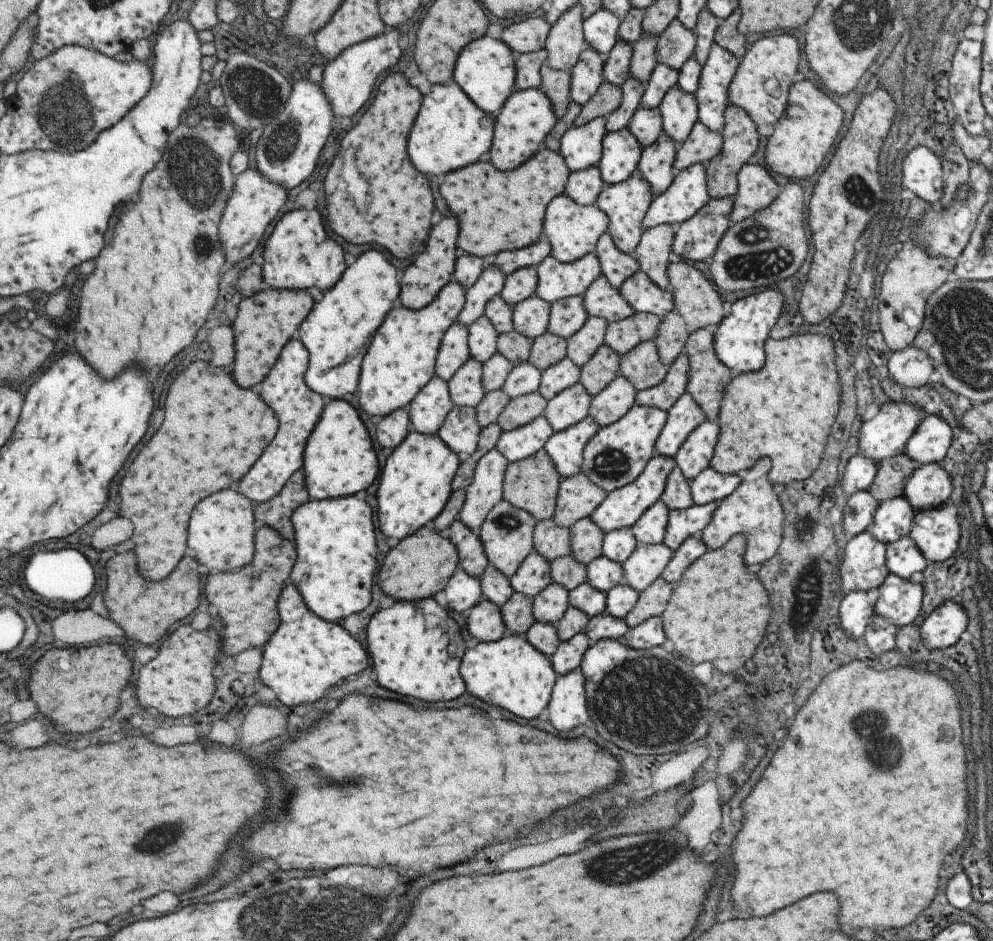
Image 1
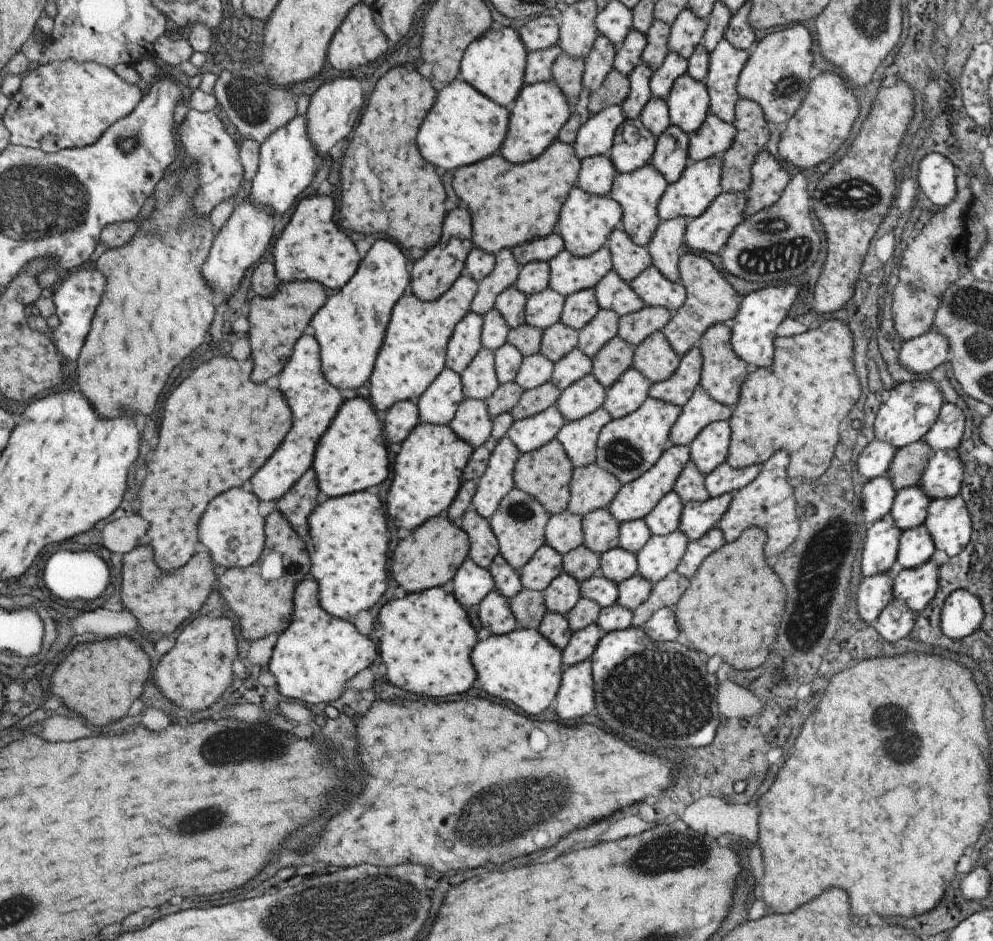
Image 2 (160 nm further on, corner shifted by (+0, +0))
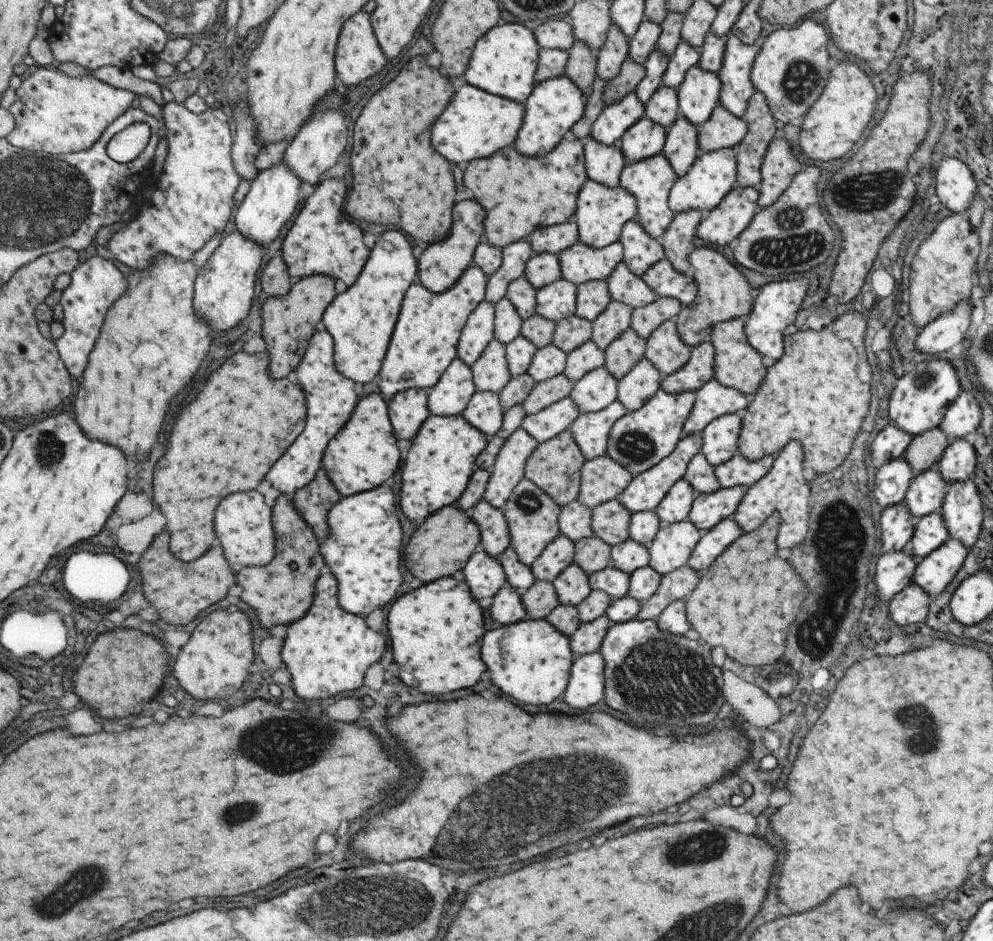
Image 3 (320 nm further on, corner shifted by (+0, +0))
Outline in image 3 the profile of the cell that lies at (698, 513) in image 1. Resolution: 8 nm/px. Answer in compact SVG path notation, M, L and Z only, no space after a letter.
M737 485L698 493L692 500L688 519L695 528L706 532L720 520L731 517L746 490L746 486Z

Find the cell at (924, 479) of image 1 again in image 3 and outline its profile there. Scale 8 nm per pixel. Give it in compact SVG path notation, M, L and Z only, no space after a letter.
M956 438L951 441L942 452L936 464L947 485L953 481L960 481L972 477L977 466L977 454L968 438Z

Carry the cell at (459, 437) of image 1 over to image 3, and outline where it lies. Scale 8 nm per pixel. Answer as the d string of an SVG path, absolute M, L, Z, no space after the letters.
M475 391L460 415L473 428L482 432L487 438L492 437L501 428L503 410L498 393Z

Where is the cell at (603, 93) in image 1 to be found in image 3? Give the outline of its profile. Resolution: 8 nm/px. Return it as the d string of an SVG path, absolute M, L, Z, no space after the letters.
M625 57L617 76L607 81L602 94L604 106L616 103L627 93L634 91L639 81L645 76L645 71L642 64L633 62L631 57Z

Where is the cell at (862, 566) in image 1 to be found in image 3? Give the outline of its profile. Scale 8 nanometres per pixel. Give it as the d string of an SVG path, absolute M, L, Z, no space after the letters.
M903 501L884 508L879 516L880 554L905 550L912 537L915 520Z

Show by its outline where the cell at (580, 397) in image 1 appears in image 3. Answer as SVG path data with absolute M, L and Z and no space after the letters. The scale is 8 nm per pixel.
M605 367L595 368L573 383L568 394L581 413L592 413L609 406L616 399L618 380Z

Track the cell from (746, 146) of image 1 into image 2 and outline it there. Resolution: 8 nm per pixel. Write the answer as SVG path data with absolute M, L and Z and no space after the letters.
M737 99L732 125L735 127L736 133L729 148L721 154L722 169L720 174L720 185L722 192L739 191L745 193L751 182L750 168L752 167L752 162L763 149L770 133L767 129L767 122L764 119L762 108L749 99Z

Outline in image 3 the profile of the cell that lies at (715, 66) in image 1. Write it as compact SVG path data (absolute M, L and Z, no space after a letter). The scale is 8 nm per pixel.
M729 34L725 43L721 68L717 72L721 81L718 104L740 119L744 115L749 97L755 92L750 81L750 70L759 49L754 43L750 45L742 43L735 35Z

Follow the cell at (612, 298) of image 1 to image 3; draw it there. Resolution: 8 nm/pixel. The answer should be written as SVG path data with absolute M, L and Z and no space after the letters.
M622 260L606 281L612 300L628 304L633 309L645 306L657 298L654 290L641 277L634 275Z

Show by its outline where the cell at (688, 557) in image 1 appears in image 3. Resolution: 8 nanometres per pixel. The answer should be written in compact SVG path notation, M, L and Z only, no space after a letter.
M731 517L720 520L708 531L703 532L686 564L699 574L701 570L709 568L709 564L736 538L739 538L741 533L743 533L742 530Z

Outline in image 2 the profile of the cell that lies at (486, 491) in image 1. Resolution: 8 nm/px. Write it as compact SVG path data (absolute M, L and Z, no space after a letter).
M504 436L497 442L487 461L487 468L476 482L470 508L488 519L500 500L514 487L513 469L520 452L513 441Z

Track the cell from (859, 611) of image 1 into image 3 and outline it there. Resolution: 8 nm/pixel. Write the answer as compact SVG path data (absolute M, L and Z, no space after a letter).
M906 549L889 551L880 555L874 570L877 594L884 601L897 594L907 583L911 582L917 560Z

